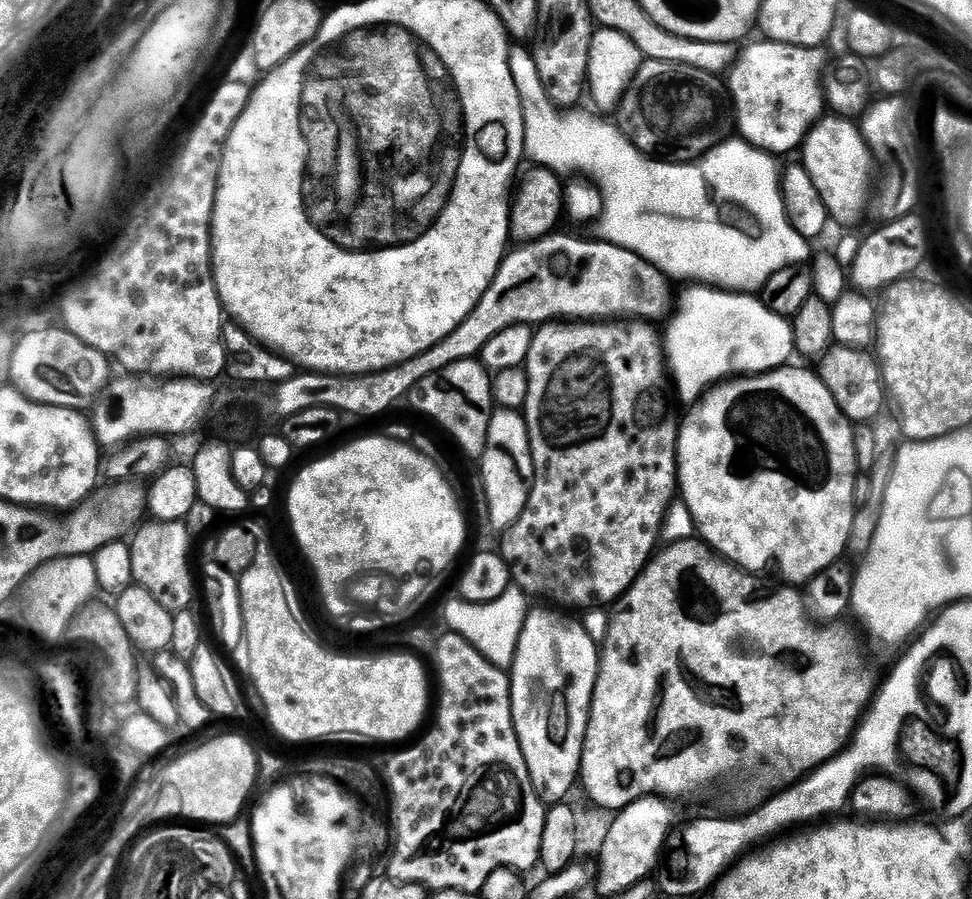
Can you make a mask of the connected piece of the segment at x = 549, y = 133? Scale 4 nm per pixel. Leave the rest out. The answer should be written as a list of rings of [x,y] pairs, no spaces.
[[[509,47],[508,57],[510,74],[514,74],[514,86],[518,86],[518,98],[522,102],[527,159],[532,159],[533,165],[550,168],[557,174],[577,172],[580,175],[577,177],[587,178],[599,189],[604,200],[604,208],[598,217],[599,235],[607,243],[638,254],[673,281],[688,280],[684,282],[745,294],[759,293],[764,283],[778,270],[795,268],[809,259],[809,241],[798,234],[788,219],[780,172],[769,153],[743,138],[729,138],[695,162],[663,164],[660,160],[647,160],[608,121],[611,119],[601,118],[591,111],[557,108],[549,100],[542,78],[538,78],[538,66],[534,66],[532,53],[527,47]]]

